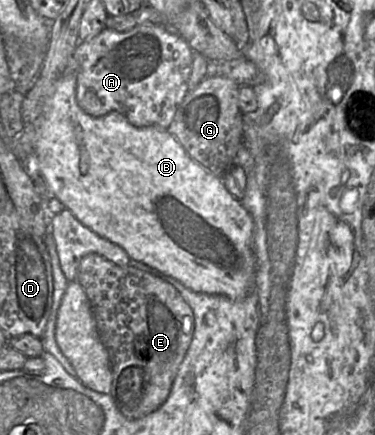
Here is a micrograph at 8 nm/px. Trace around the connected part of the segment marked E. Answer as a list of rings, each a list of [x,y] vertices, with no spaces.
[[[99,254],[81,260],[77,281],[88,296],[100,340],[109,354],[113,376],[109,394],[126,418],[143,418],[170,394],[192,340],[192,310],[168,282],[132,266],[120,267]]]

